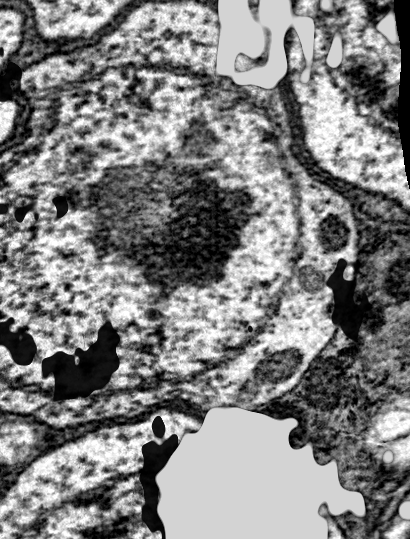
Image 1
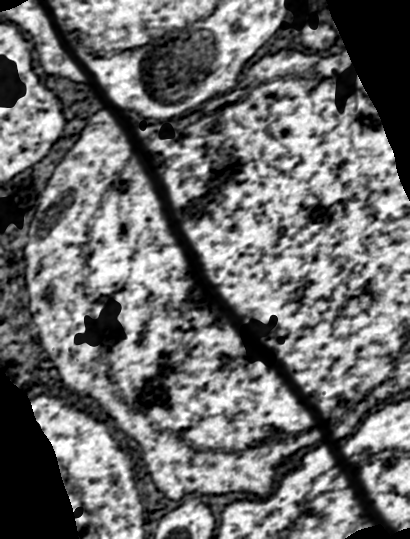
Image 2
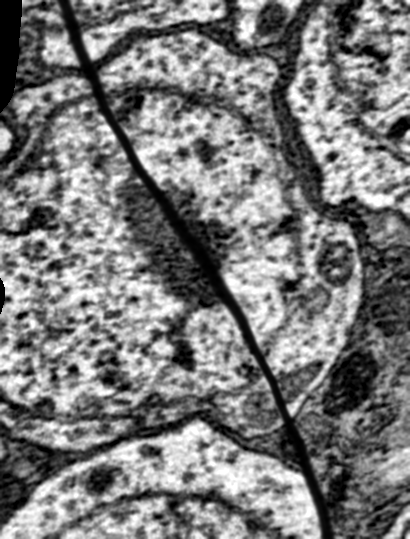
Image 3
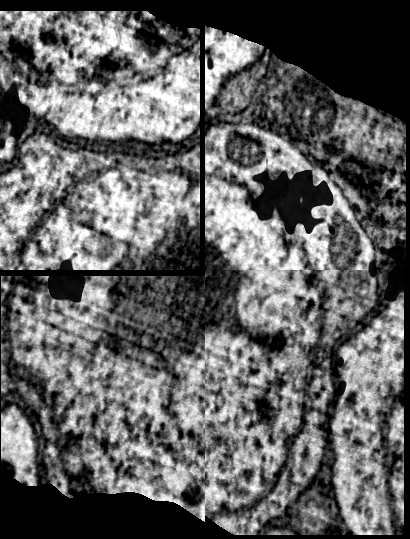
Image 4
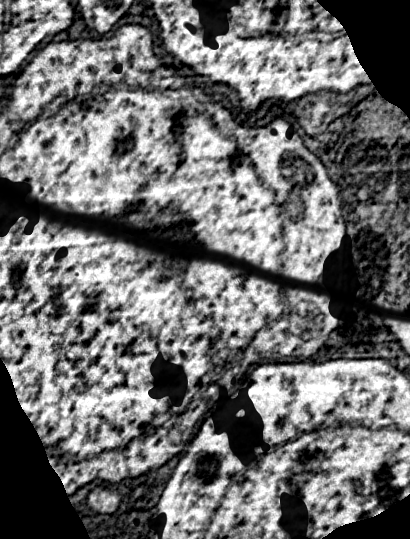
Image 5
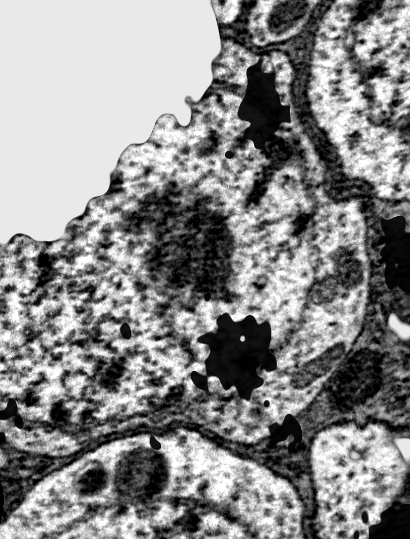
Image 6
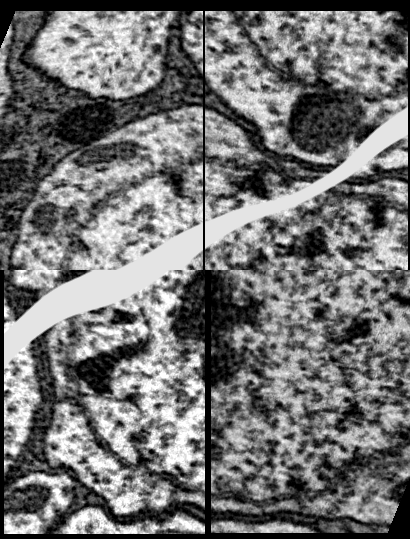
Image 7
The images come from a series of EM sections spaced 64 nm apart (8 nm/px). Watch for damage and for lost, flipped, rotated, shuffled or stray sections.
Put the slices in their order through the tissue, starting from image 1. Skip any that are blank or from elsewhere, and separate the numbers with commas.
1, 4, 3, 5, 6, 7, 2

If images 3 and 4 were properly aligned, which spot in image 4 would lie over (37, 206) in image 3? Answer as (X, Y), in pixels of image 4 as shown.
(87, 418)

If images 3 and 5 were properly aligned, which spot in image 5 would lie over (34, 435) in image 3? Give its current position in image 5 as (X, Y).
(129, 465)

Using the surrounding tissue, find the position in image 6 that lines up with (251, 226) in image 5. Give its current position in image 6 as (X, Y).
(280, 284)

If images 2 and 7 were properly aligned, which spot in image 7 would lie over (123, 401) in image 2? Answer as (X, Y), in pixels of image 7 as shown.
(62, 354)

